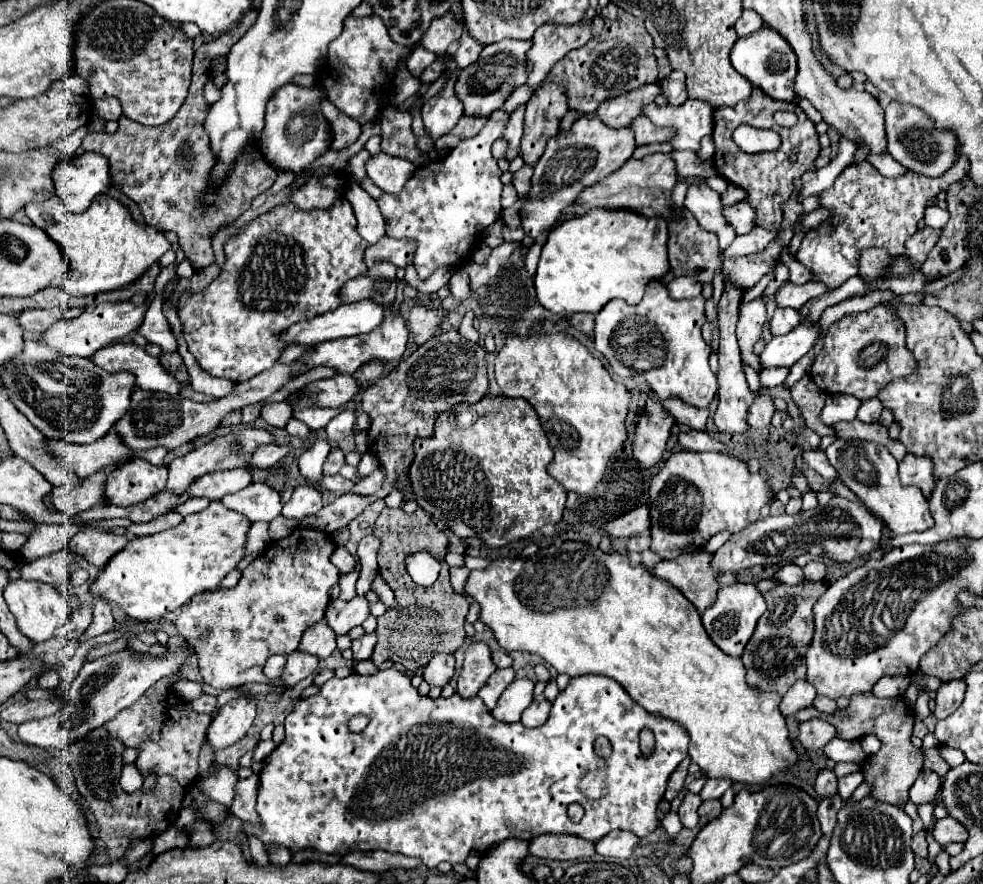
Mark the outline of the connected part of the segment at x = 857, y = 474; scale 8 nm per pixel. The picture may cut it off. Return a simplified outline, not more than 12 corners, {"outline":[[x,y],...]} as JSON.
{"outline":[[835,440],[839,480],[891,534],[933,518],[917,486],[899,482],[885,446]]}

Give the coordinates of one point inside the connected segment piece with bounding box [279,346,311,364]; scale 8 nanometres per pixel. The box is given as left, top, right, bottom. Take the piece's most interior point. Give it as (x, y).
(292, 353)

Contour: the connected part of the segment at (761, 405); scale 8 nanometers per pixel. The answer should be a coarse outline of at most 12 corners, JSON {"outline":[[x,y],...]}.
{"outline":[[757,394],[747,422],[769,426],[775,406],[767,394]]}

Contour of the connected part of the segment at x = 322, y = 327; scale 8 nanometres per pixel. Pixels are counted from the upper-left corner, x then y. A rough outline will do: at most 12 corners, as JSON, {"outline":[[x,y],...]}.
{"outline":[[373,300],[293,324],[285,344],[315,346],[371,332],[385,306]]}

